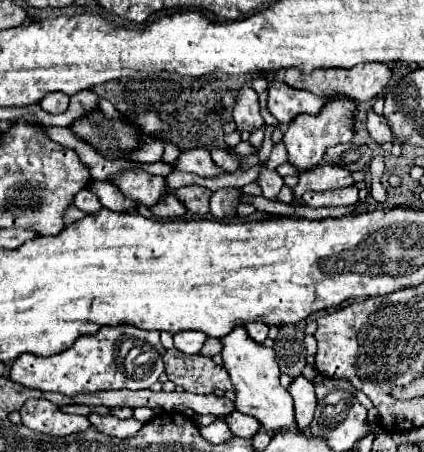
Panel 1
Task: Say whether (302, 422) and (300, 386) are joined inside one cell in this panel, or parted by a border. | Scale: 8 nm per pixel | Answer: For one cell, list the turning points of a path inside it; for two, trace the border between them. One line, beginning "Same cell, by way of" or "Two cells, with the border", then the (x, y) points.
Same cell, by way of (301, 404)

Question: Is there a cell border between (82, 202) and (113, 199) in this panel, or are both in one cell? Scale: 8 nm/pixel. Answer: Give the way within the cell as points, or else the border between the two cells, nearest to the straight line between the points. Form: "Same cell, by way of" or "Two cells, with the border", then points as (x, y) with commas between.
Two cells, with the border (87, 187), (90, 190), (90, 193), (95, 194), (95, 196), (99, 199), (100, 205), (102, 207)

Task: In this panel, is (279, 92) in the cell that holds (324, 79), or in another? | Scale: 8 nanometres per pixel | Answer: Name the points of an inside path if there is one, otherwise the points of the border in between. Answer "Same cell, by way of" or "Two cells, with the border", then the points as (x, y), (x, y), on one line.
Two cells, with the border (280, 78), (283, 82), (286, 82), (292, 89), (309, 91), (315, 94), (315, 96), (320, 96), (326, 98), (327, 100)

